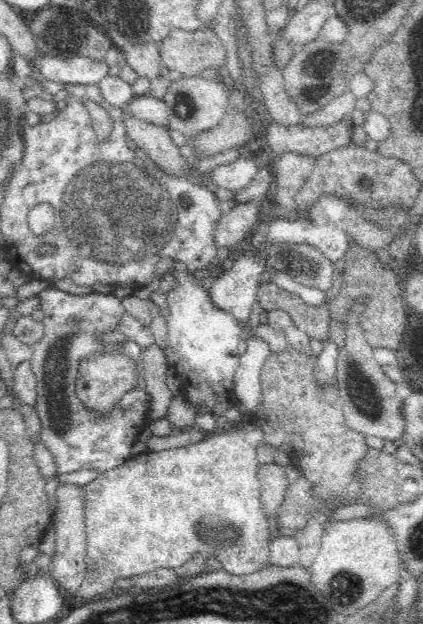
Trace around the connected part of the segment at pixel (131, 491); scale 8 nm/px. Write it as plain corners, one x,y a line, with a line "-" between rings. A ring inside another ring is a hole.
252,421
216,429
200,442
187,447
147,451
133,456
119,468
102,472
95,480
84,485
88,570
77,592
81,600
94,601
115,593
114,582
118,578
132,578
158,568
180,571
183,565
190,565
200,556
218,559
222,563
221,568
230,574
250,574
270,566
270,544
277,535
273,520
261,510
260,464
256,455
263,438
264,431
-
218,524
224,526
216,528
214,538
214,534
210,534
210,526

